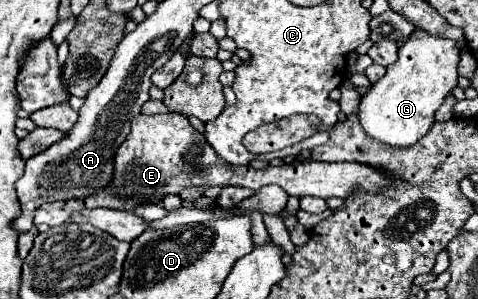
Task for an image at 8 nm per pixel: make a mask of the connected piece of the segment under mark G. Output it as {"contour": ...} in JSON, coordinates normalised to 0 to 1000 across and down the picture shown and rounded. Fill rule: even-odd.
{"contour":[[[868,97],[864,117],[835,157],[835,197],[810,224],[810,244],[776,284],[772,311],[755,324],[751,344],[751,398],[768,452],[793,465],[797,478],[822,492],[856,492],[868,485],[910,405],[906,385],[923,358],[927,331],[956,291],[956,217],[960,217],[960,164],[948,130],[927,130],[914,117],[893,117],[885,97]]]}

